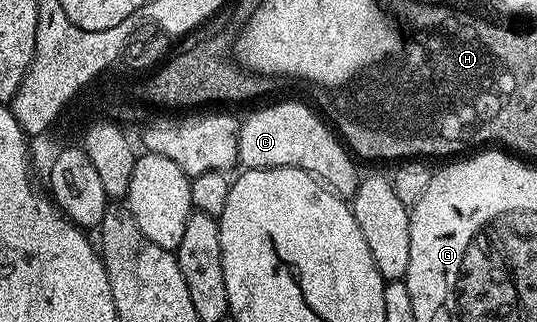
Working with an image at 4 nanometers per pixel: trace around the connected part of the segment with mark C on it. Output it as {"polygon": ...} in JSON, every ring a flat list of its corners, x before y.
{"polygon":[[273,103,270,107,261,107,249,120,240,124,237,133,237,158,245,169,264,169,267,167,294,167,303,169,308,175,328,187,334,195,349,201,357,194,358,164,347,150,344,142,305,103]]}

